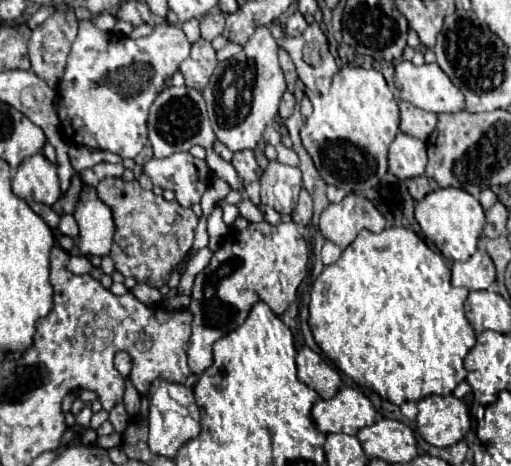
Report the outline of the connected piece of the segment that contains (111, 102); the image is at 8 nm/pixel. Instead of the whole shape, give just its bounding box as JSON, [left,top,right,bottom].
[58,21,190,159]

